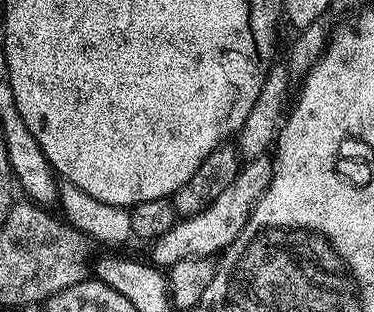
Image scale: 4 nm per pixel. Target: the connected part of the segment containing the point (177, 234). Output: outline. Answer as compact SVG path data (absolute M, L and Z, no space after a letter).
M269 155L257 156L254 160L246 160L238 169L236 182L228 186L228 190L220 193L220 198L212 202L200 214L179 219L178 223L168 230L158 240L153 241L153 263L159 269L168 270L176 262L184 258L210 258L221 253L236 237L240 230L244 230L246 220L253 210L255 202L262 197L264 190L269 186L270 179L274 177L274 165Z

